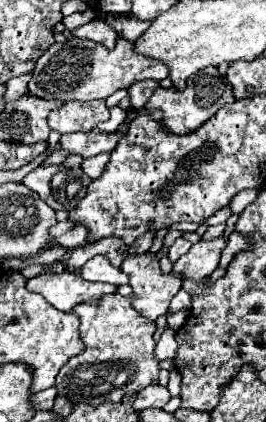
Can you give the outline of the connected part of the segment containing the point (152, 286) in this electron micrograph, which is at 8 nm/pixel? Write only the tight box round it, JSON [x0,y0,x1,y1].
[120,252,182,320]

